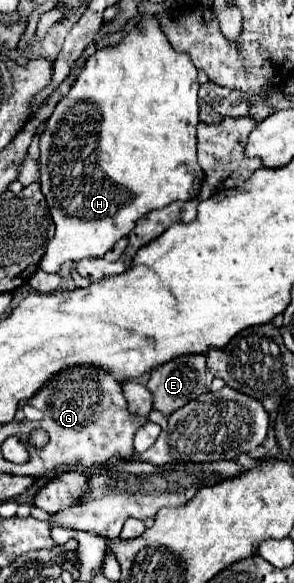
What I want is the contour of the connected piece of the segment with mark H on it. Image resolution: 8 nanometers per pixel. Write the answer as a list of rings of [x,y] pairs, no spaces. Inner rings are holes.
[[[141,16],[139,24],[135,30],[131,30],[117,46],[113,48],[103,48],[97,50],[93,56],[87,58],[79,78],[75,80],[75,84],[71,86],[69,94],[63,96],[59,100],[59,104],[55,106],[49,122],[47,122],[47,130],[41,136],[41,158],[39,158],[39,170],[41,170],[41,190],[47,198],[53,222],[55,222],[55,236],[49,240],[47,252],[39,264],[41,270],[45,272],[59,272],[59,266],[67,260],[75,262],[75,260],[83,260],[83,258],[101,258],[109,248],[115,246],[115,242],[123,236],[127,236],[139,218],[143,218],[145,214],[165,208],[175,200],[191,200],[195,198],[195,166],[197,166],[197,154],[195,154],[195,144],[197,144],[197,124],[199,124],[199,98],[197,98],[197,90],[199,90],[199,82],[197,82],[197,68],[191,64],[191,58],[183,52],[175,52],[171,48],[171,44],[167,42],[167,38],[163,36],[159,22],[155,20],[155,16]]]

